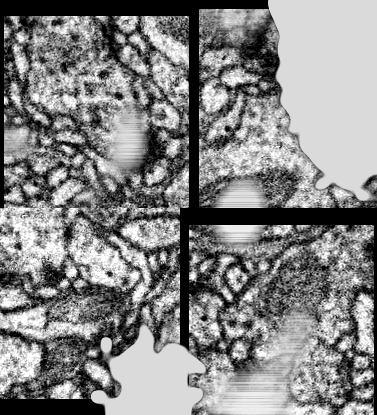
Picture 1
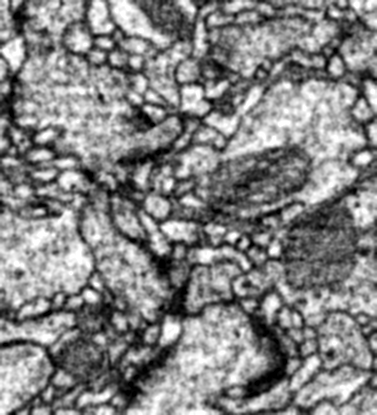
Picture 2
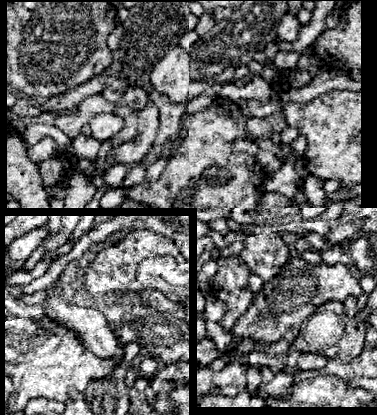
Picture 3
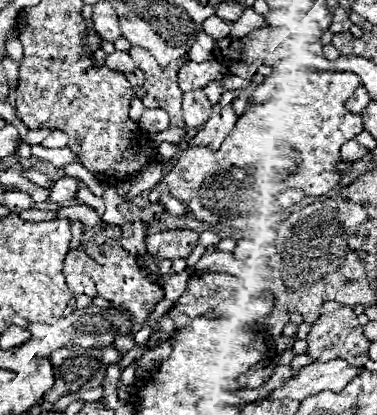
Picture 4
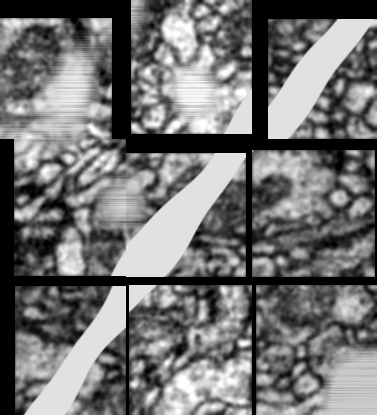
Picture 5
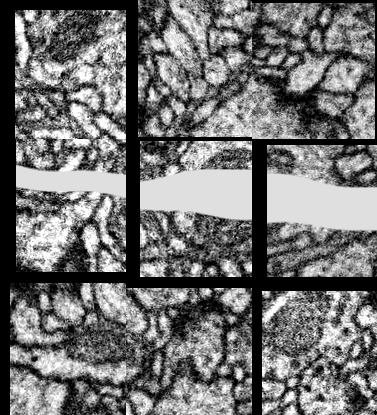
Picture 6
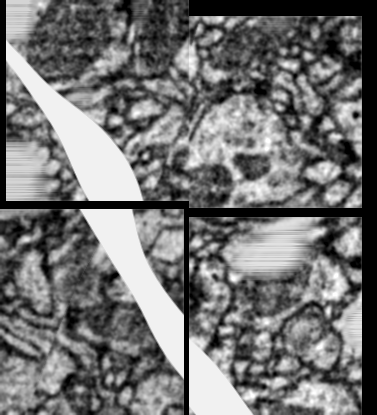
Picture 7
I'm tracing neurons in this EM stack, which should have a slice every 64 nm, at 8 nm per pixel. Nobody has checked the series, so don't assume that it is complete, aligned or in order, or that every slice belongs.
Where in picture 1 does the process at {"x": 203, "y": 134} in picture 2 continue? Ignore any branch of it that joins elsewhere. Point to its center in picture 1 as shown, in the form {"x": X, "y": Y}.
{"x": 223, "y": 130}

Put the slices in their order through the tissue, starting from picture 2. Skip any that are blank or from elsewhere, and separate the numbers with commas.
2, 4, 1, 6, 5, 7, 3

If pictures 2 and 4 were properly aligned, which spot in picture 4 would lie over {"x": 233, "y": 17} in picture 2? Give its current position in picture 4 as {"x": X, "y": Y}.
{"x": 235, "y": 25}

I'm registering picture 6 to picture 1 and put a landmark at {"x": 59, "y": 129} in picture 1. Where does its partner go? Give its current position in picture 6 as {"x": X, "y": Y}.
{"x": 71, "y": 108}

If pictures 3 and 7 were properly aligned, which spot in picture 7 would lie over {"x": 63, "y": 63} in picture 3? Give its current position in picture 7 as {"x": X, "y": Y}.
{"x": 78, "y": 57}

